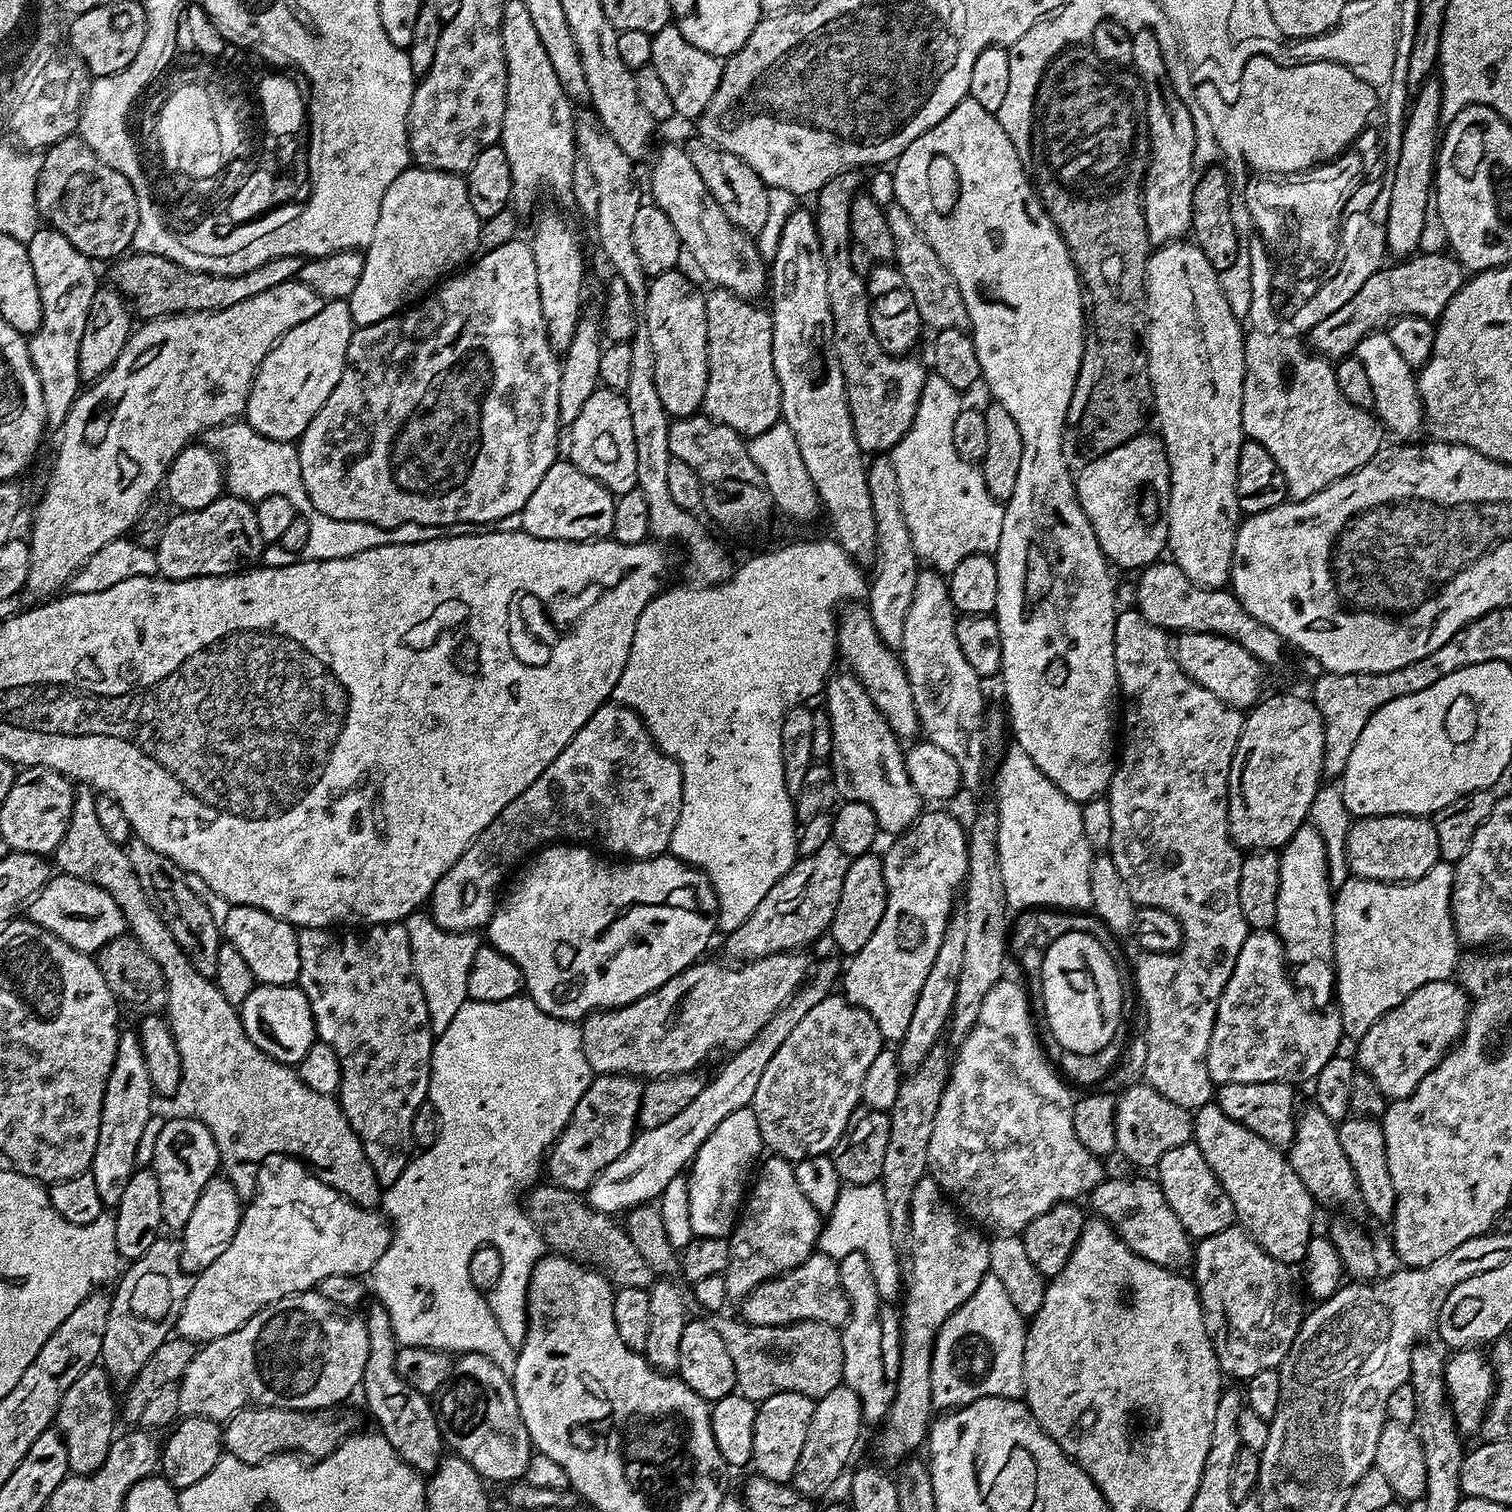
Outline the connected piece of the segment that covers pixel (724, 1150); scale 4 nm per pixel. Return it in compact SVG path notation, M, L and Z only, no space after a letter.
M751 1107L734 1110L734 1114L722 1118L722 1122L706 1138L706 1142L702 1142L686 1172L690 1196L690 1226L695 1235L710 1238L731 1237L746 1196L750 1173L761 1159L760 1152L762 1153L763 1148L758 1118L753 1114Z

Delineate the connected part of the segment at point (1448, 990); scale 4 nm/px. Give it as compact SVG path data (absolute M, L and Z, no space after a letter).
M1451 979L1426 982L1410 994L1394 1010L1382 1014L1355 1045L1354 1059L1359 1071L1365 1072L1389 1101L1401 1100L1414 1090L1418 1082L1438 1066L1448 1049L1459 1040L1468 1021L1468 993Z

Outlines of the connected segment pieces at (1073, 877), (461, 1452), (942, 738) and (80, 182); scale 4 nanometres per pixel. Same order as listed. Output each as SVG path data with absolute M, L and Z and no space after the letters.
M1014 742L1009 743L996 772L994 810L1000 815L996 845L1000 855L1005 905L1012 910L1047 907L1057 910L1091 909L1090 862L1094 849L1086 842L1086 833L1082 830L1081 805L1066 798L1066 794L1062 794L1062 790L1058 790L1058 786L1054 786L1054 782L1050 782L1050 778L1046 778L1034 762L1030 762L1030 754Z
M465 1351L457 1355L450 1368L450 1379L444 1385L435 1401L436 1421L440 1427L440 1433L445 1445L455 1455L461 1456L480 1475L481 1480L507 1486L513 1482L523 1481L524 1471L530 1462L532 1453L532 1439L528 1437L526 1426L522 1422L522 1414L518 1410L516 1395L512 1389L510 1377L502 1374L502 1371L477 1352Z
M935 570L925 571L916 573L914 594L910 610L906 614L906 626L902 630L898 655L908 675L910 690L914 694L914 710L918 710L920 732L928 742L954 758L963 787L976 788L984 780L984 748L986 749L986 707L984 708L984 692L980 689L982 677L974 670L974 666L970 666L970 662L966 662L962 650L958 650L958 613L948 593L947 579Z
M76 134L59 140L43 153L36 183L36 211L93 262L112 262L125 255L140 225L134 186L121 172L106 166Z

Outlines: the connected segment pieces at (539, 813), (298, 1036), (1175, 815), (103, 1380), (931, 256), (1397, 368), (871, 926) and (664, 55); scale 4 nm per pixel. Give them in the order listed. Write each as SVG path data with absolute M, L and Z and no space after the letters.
M609 702L602 705L570 738L566 750L478 834L478 838L446 874L434 886L430 897L430 915L439 928L447 932L476 932L483 929L496 910L496 891L504 879L509 879L508 871L521 862L527 861L541 846L557 842L583 842L595 846L616 858L649 860L663 856L672 847L674 826L682 810L682 774L680 766L667 756L652 740L648 728L640 720L639 714L624 704Z
M257 984L254 990L250 990L246 1002L238 1006L238 1011L250 1042L254 1042L258 1050L262 1050L279 1064L299 1065L300 1060L306 1058L306 1050L310 1050L310 1046L318 1038L310 1002L296 984Z
M1135 610L1121 611L1116 618L1114 626L1114 666L1118 681L1118 692L1122 697L1122 747L1118 752L1116 772L1112 775L1112 781L1106 793L1106 799L1110 806L1110 819L1114 827L1110 833L1110 846L1107 851L1114 858L1114 866L1118 866L1118 874L1122 874L1122 882L1130 889L1131 900L1138 906L1154 906L1174 914L1182 926L1184 943L1177 952L1146 952L1137 959L1134 964L1136 977L1136 990L1139 1003L1144 1004L1144 1012L1148 1015L1148 1032L1143 1033L1146 1042L1146 1066L1144 1067L1143 1083L1150 1085L1162 1098L1170 1098L1178 1106L1189 1110L1195 1110L1213 1103L1214 1085L1210 1078L1210 1070L1206 1066L1206 1054L1210 1034L1214 1028L1214 1018L1218 1010L1218 1002L1222 998L1220 984L1226 986L1224 976L1230 978L1228 968L1234 970L1238 958L1238 950L1242 950L1242 942L1247 938L1250 931L1246 918L1242 918L1242 906L1238 906L1238 882L1240 881L1240 862L1242 859L1241 849L1237 848L1228 834L1228 775L1234 758L1234 750L1238 746L1238 738L1244 729L1245 713L1237 710L1230 704L1224 704L1210 690L1198 686L1178 666L1176 653L1173 651L1174 644L1169 633L1163 628L1154 626L1142 618L1142 614Z
M102 1366L87 1368L78 1378L78 1382L74 1382L70 1390L66 1390L56 1411L54 1428L66 1442L69 1473L89 1476L91 1472L100 1469L102 1462L106 1462L106 1454L118 1432L118 1400L117 1397L116 1400L112 1397L112 1391L113 1382Z
M895 202L887 205L887 217L890 224L891 237L894 238L894 263L896 269L906 278L906 286L910 286L910 294L914 294L914 303L918 306L918 314L925 325L932 330L942 328L969 327L966 314L966 302L962 302L962 294L954 282L954 278L940 264L940 259L930 250L930 242L914 226L910 214L902 210Z
M1377 330L1366 334L1358 342L1355 356L1362 362L1366 375L1370 378L1370 387L1374 390L1374 415L1385 429L1400 436L1401 441L1408 442L1425 427L1424 410L1420 403L1420 390L1414 369L1398 354L1394 342L1390 342L1387 331Z
M876 854L851 857L846 879L842 882L842 894L838 898L838 910L834 910L830 929L830 937L845 952L845 957L855 956L862 946L866 946L866 942L870 942L874 930L878 930L878 922L882 922L887 897L883 859Z
M675 26L658 30L653 35L650 66L658 70L666 91L670 93L670 102L674 102L676 116L685 116L692 121L704 113L710 98L714 98L714 90L718 90L718 82L724 69L721 57L706 54L706 50L698 50L698 46L689 42Z

